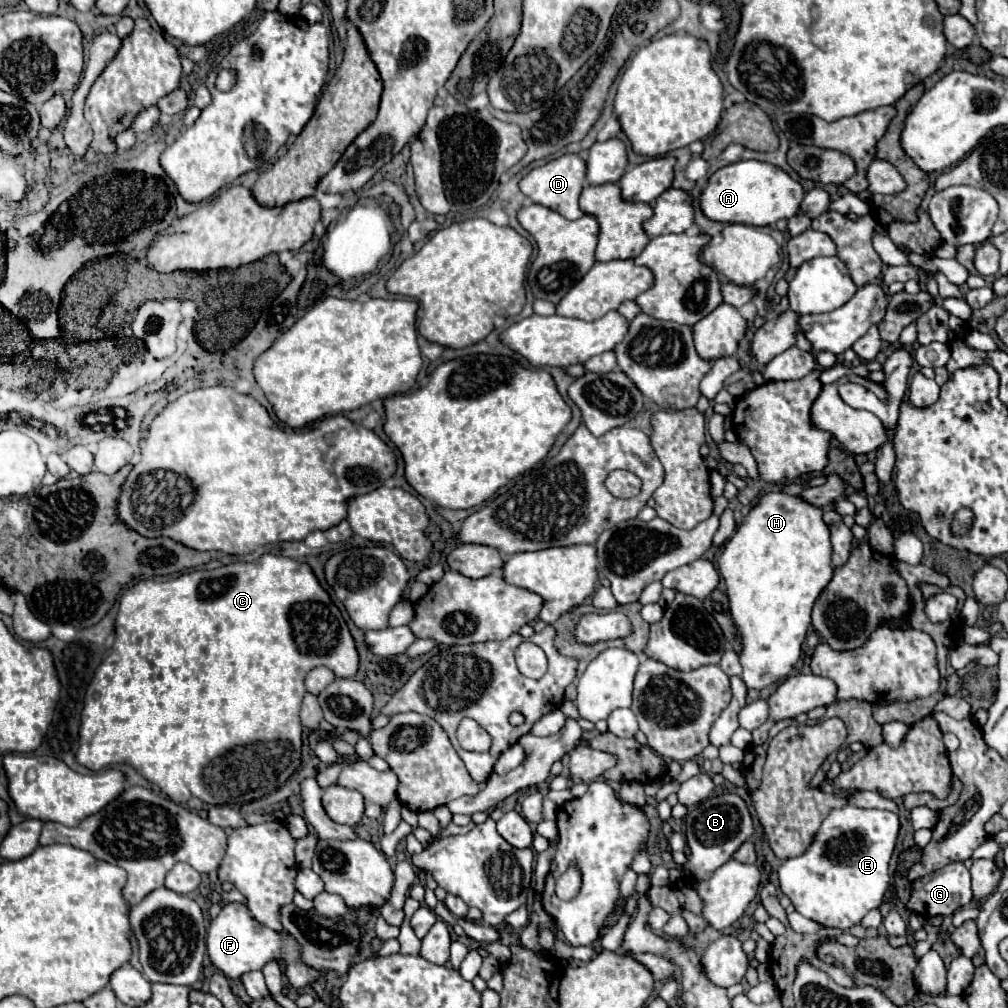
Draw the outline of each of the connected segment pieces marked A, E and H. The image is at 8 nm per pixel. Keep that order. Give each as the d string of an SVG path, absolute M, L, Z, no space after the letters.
M738 161L710 175L708 185L700 195L700 209L712 221L764 227L774 225L778 219L792 217L798 211L802 197L802 185L786 175L780 167L760 161Z
M844 805L840 809L832 809L828 817L822 821L810 847L802 855L790 857L780 865L778 875L782 893L792 901L798 913L824 927L836 927L844 931L858 925L868 911L878 909L884 903L884 895L890 889L888 863L896 845L898 829L900 829L898 815L892 811L860 809L856 805Z
M766 493L756 507L744 517L736 533L726 541L718 557L718 571L726 583L732 621L740 633L740 665L742 681L748 689L764 689L784 679L802 653L802 643L810 627L810 613L816 597L832 579L832 545L828 525L822 521L822 511L808 505L800 497L788 493Z

